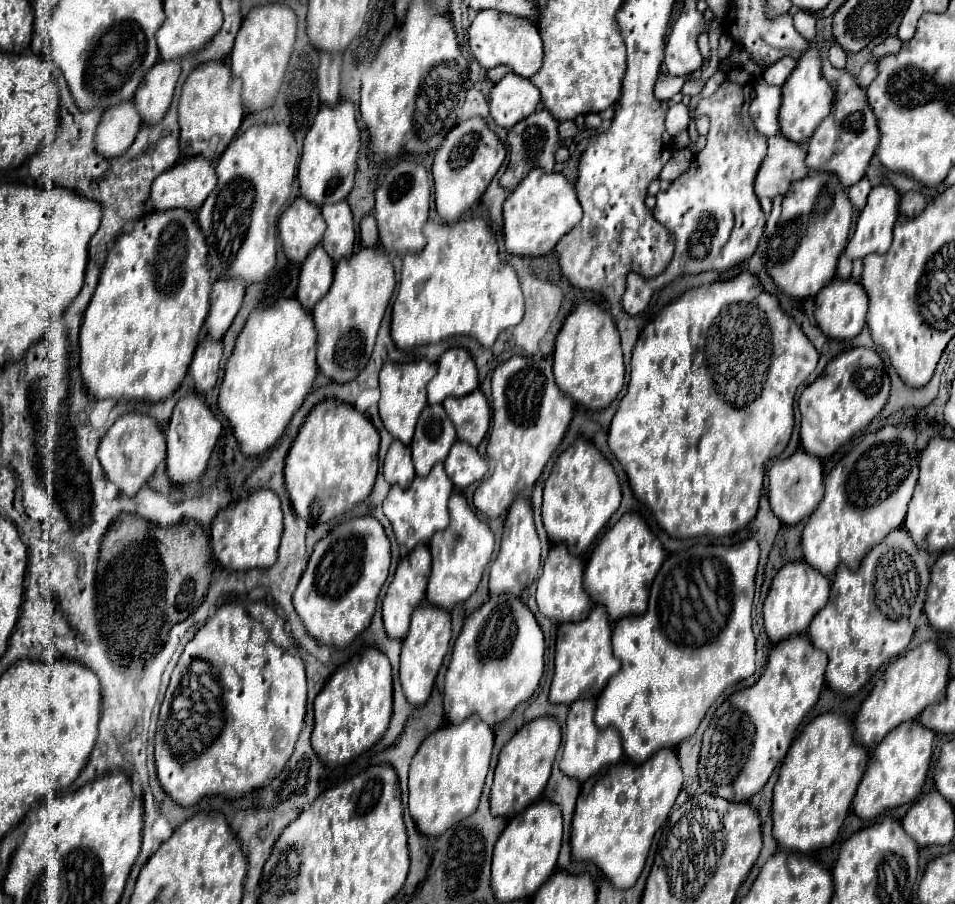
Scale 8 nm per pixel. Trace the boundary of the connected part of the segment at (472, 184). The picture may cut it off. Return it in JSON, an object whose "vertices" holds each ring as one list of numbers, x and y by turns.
{"vertices":[[469,119,455,125,443,145,437,149,433,161,433,179,435,179,435,203,437,213,445,223,455,223,467,209,471,209,499,171,505,161,505,147,499,137,487,127,483,119]]}

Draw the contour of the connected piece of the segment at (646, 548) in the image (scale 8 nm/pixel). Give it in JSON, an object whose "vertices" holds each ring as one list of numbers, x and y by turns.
{"vertices":[[625,513,597,543,585,569,585,591,607,609,611,621,629,615,643,615,649,599,649,587,665,561,661,541,649,531,639,513]]}

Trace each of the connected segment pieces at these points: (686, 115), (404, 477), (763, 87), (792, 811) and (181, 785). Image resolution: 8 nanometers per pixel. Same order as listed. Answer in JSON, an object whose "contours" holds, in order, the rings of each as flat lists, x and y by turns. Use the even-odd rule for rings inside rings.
{"contours":[[[677,103,677,105,671,105,669,111,667,111,667,131,675,137,679,135,681,131,685,131,691,123,691,111,685,103]],[[401,441,391,443,383,463,383,475,391,485,399,485,399,487,409,487,409,483,415,479,411,451]],[[759,79,753,99,753,123,761,135,771,137,779,133,779,105,781,87,767,85,763,79]],[[823,713,813,719,793,741,781,763,779,779,773,793,773,839,779,849,813,853,833,845,853,795,867,767,867,749,855,745,853,725,837,713]],[[237,601,237,603,225,603,217,609,217,613,197,631,197,635,187,643,185,651,179,657,179,663,171,675,171,683,167,687,163,709,159,713,157,721,157,735,155,735,155,765,157,765,157,777,163,787,163,791,181,807,197,805,203,797,221,795,229,801,241,799,243,795,271,785,271,781,283,771,285,763,289,761,297,737,303,729,307,713,307,679,305,679,305,665,303,659,291,639,291,635,285,631,285,619,265,601]]]}

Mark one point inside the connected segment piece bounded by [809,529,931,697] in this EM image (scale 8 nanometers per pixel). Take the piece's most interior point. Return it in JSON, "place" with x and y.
{"place":[870,618]}

